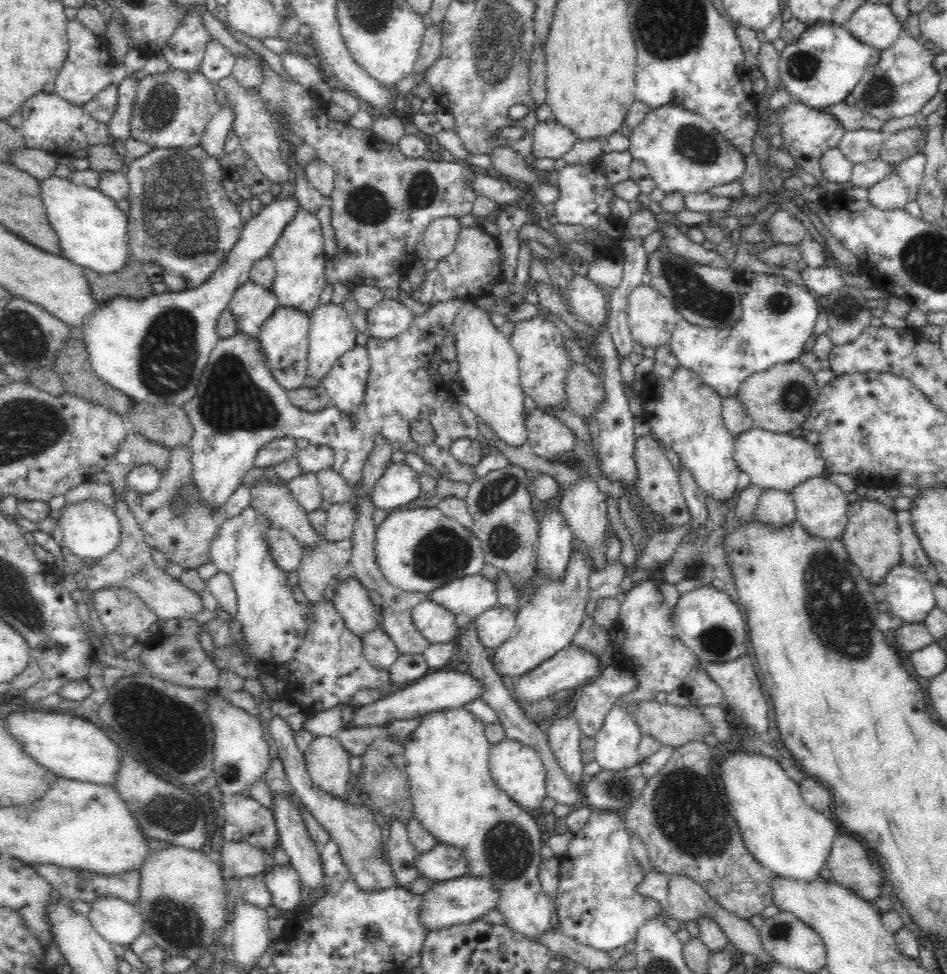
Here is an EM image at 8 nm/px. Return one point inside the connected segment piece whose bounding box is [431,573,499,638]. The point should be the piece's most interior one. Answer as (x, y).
(466, 598)

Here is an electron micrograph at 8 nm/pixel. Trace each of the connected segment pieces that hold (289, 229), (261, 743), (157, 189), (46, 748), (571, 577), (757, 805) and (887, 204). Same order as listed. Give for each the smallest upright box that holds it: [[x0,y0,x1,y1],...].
[[269,207,327,316],[208,689,272,804],[126,145,244,292],[6,707,122,787],[491,552,591,676],[720,751,838,884],[867,172,909,210]]

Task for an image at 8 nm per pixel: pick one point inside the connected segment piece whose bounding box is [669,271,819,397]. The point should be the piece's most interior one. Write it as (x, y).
(779, 316)

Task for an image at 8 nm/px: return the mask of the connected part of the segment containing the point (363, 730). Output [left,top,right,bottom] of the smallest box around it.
[336,725,389,756]

